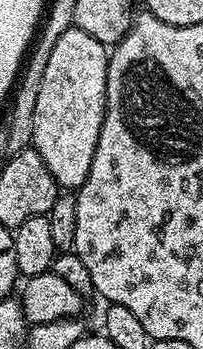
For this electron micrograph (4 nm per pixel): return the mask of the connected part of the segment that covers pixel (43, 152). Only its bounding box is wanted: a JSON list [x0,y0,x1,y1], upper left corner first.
[32,26,109,189]

